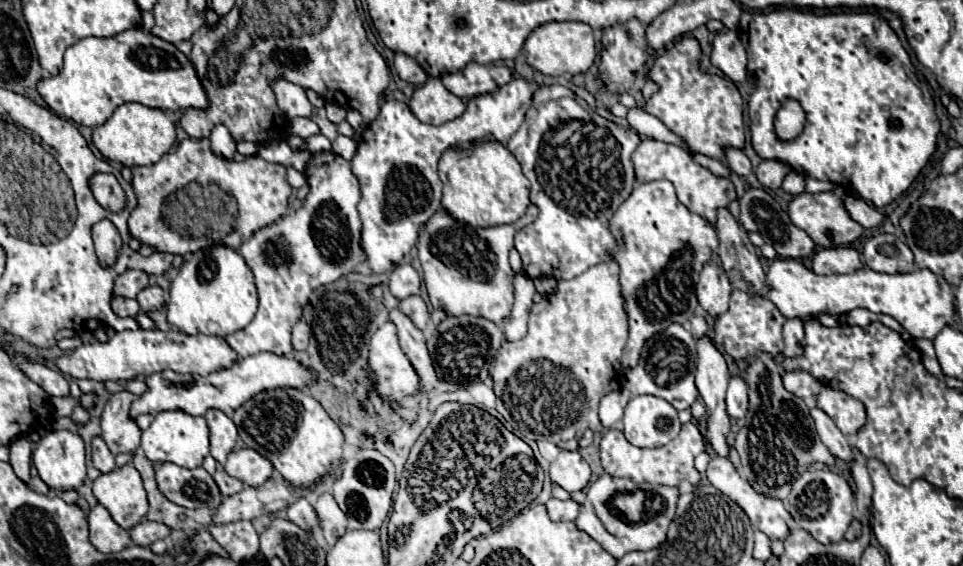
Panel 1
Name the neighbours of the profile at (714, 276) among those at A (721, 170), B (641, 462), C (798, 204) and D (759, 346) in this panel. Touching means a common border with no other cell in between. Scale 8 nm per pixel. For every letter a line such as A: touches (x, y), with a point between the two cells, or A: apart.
A: apart
B: apart
C: apart
D: touches (728, 305)

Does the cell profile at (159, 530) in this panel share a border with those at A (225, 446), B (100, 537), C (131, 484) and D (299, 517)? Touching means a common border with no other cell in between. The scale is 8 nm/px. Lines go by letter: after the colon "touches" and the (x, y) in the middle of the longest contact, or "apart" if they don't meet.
A: apart
B: touches (130, 537)
C: touches (137, 523)
D: apart

